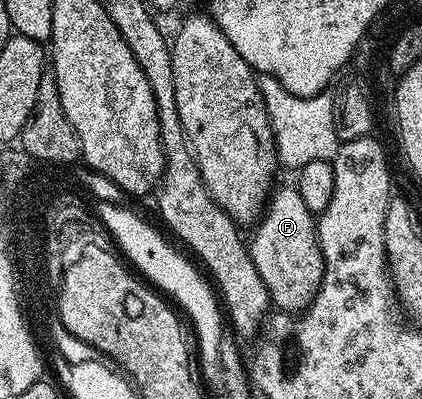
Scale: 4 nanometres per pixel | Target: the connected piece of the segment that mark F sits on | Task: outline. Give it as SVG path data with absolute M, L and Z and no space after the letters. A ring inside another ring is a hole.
M297 186L280 187L271 194L260 218L253 224L254 236L249 236L248 246L256 273L260 273L260 281L264 281L270 294L271 304L279 311L301 313L320 289L324 261L318 244L315 212L304 205Z

